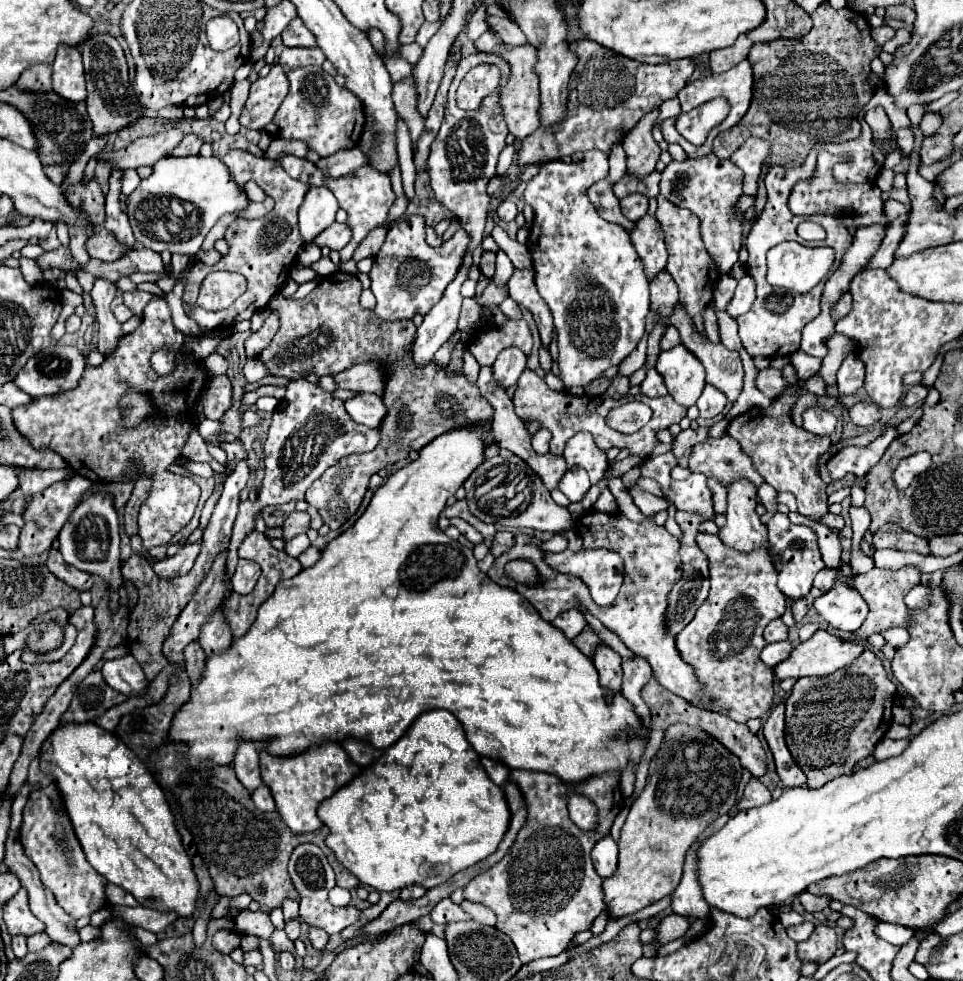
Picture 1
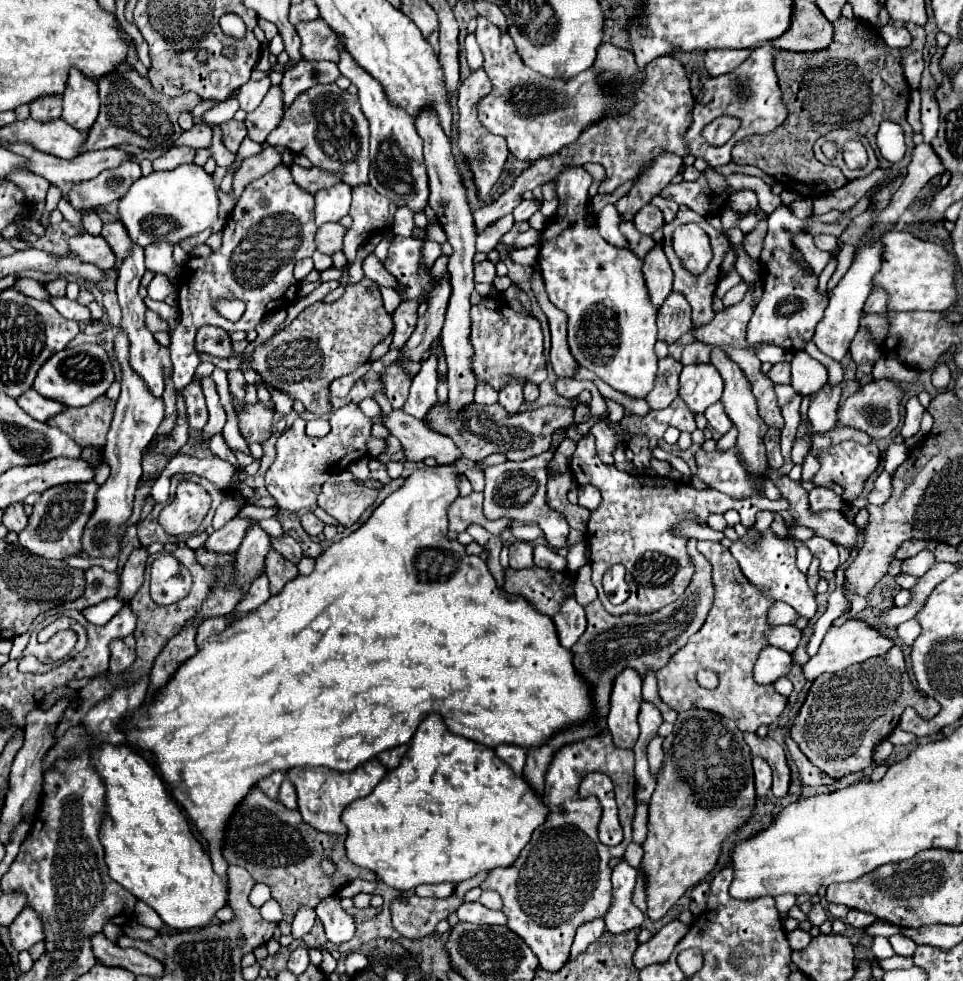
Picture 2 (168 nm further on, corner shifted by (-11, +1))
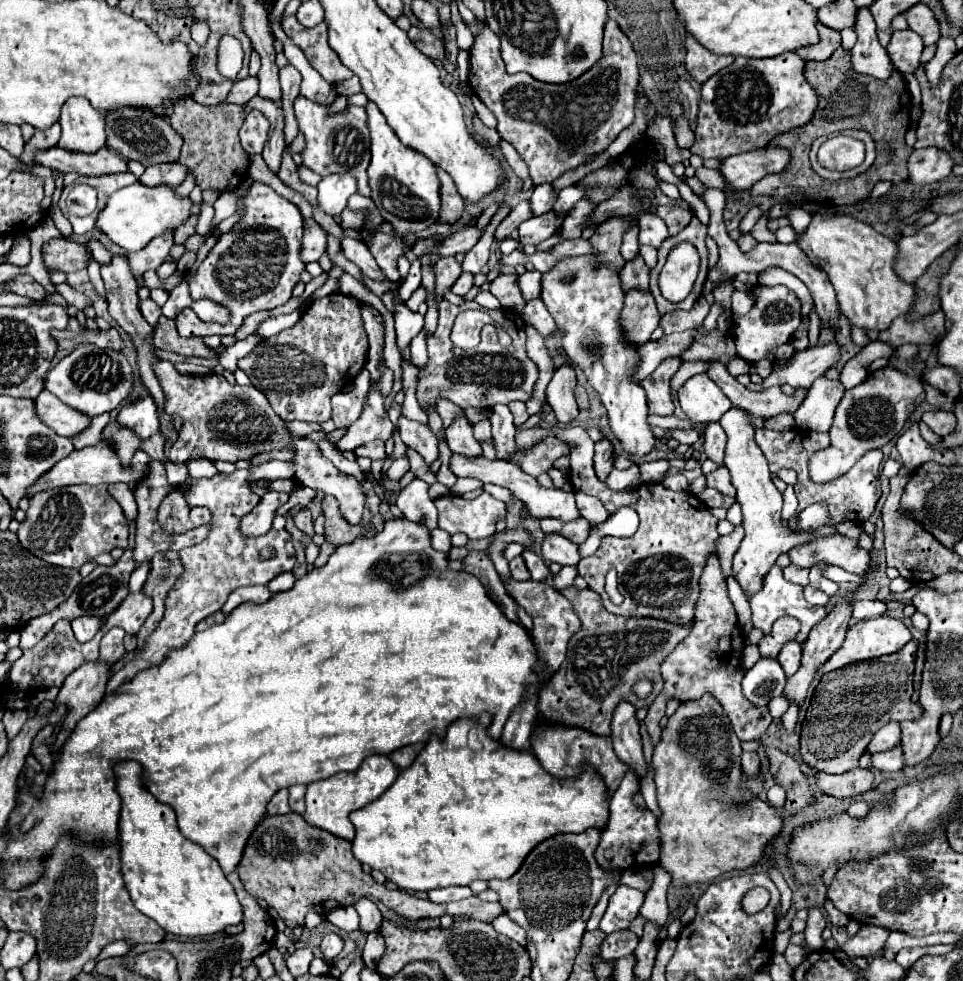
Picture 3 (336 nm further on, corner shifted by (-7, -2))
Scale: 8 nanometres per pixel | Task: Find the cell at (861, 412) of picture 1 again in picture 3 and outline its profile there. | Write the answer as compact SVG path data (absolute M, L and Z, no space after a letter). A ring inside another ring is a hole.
M892 365L870 373L864 383L844 391L844 397L840 399L834 413L830 445L824 451L816 451L808 461L810 479L816 483L828 483L842 477L866 451L882 449L888 441L898 437L914 411L914 403L918 407L922 401L924 389L920 379L902 373Z

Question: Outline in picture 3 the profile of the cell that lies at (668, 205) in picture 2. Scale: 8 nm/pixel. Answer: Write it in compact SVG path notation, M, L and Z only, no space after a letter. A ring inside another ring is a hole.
M662 205L658 209L658 217L664 219L670 235L678 235L692 221L692 211L682 209L678 205Z

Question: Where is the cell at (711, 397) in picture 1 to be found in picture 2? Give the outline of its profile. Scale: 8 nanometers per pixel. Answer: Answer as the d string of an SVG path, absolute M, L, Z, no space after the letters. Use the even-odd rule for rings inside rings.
M718 400L716 404L712 404L706 412L704 412L708 424L718 432L718 434L726 434L732 426L732 422L728 420L728 414L724 412L724 404Z

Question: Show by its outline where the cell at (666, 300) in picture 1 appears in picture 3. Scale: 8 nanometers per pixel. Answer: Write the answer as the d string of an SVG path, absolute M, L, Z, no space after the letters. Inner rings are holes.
M701 295L690 311L668 313L668 315L662 317L660 325L662 325L662 329L664 329L666 335L668 335L668 331L672 331L672 333L674 331L688 331L688 329L700 327L709 311L710 303Z

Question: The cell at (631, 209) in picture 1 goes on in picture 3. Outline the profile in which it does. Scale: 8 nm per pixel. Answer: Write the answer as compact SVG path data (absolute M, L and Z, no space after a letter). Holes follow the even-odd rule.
M644 213L640 217L640 245L650 245L658 249L664 239L668 239L668 229L664 227L664 221L658 215Z

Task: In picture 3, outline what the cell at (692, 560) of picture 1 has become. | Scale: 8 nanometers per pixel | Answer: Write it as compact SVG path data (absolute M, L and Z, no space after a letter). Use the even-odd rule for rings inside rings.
M568 585L560 589L560 593L572 603L582 625L568 641L568 653L560 671L540 689L538 721L546 719L548 723L564 723L596 735L610 735L612 715L620 701L628 701L636 709L652 705L664 685L660 675L662 661L688 637L692 627L674 627L656 619L612 615L602 607L600 595L592 589L580 591L574 585ZM644 677L654 681L654 691L648 699L640 701L632 687Z

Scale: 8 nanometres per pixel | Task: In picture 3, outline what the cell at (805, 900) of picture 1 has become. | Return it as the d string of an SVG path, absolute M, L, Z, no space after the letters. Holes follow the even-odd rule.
M796 911L796 915L794 915L794 919L792 919L792 923L790 923L790 931L792 933L802 933L804 931L804 927L806 927L806 917L808 917L808 911Z

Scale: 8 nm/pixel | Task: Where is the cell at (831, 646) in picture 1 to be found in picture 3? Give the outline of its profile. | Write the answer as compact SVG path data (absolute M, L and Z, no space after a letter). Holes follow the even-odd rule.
M874 617L874 619L864 619L858 621L854 627L850 627L850 631L846 633L846 641L844 645L836 651L836 655L832 655L832 659L828 659L828 663L824 663L824 667L820 667L818 675L840 669L848 663L856 663L856 661L866 661L872 657L882 657L882 655L890 655L900 651L908 641L912 639L910 629L906 627L904 621L900 619L892 619L892 617Z

